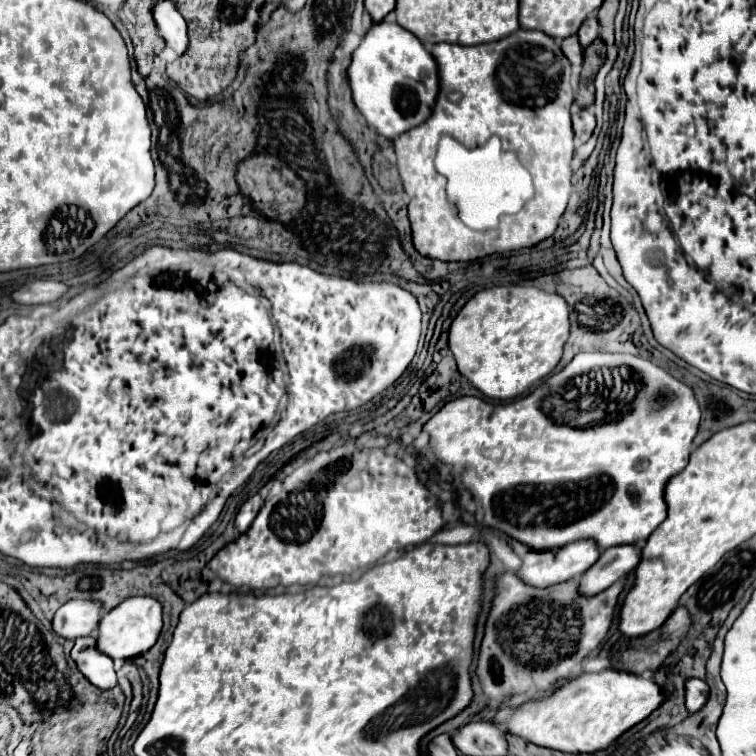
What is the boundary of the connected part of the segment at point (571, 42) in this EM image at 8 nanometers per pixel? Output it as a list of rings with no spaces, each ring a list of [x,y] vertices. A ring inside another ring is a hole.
[[[574,34],[574,36],[568,36],[566,40],[562,40],[562,52],[566,54],[566,58],[570,60],[570,64],[572,64],[572,70],[574,70],[574,74],[578,76],[580,74],[580,70],[582,70],[582,52],[584,52],[584,48],[580,46],[580,42],[578,42],[578,36]]]

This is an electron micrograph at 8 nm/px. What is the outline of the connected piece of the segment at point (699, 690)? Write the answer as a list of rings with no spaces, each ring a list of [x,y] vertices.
[[[690,678],[686,680],[686,708],[688,712],[698,712],[710,696],[710,688],[704,680],[698,678]]]

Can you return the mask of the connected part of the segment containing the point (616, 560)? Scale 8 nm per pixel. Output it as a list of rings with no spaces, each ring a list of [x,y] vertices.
[[[620,544],[606,548],[598,562],[582,574],[582,594],[592,596],[606,590],[618,578],[626,576],[640,564],[642,546],[640,544]]]

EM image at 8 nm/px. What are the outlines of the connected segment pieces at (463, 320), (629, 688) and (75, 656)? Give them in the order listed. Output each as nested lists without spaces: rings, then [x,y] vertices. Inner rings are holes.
[[[494,286],[494,288],[488,288],[488,290],[482,290],[482,292],[478,292],[474,298],[470,298],[468,302],[466,302],[466,306],[458,312],[458,316],[454,318],[454,322],[452,322],[452,326],[450,326],[450,350],[452,350],[452,354],[454,354],[454,358],[456,358],[456,362],[458,362],[458,370],[480,390],[480,392],[484,392],[488,398],[498,398],[498,400],[512,400],[512,398],[516,398],[516,396],[522,396],[534,382],[538,382],[538,380],[542,380],[544,376],[548,376],[554,368],[556,368],[556,364],[560,362],[560,358],[562,358],[562,346],[564,346],[564,342],[568,340],[568,334],[570,334],[570,320],[568,320],[568,304],[566,304],[566,300],[562,298],[562,296],[558,296],[556,292],[552,292],[552,294],[548,294],[548,292],[544,292],[544,290],[540,290],[540,288],[534,288],[534,286]]]
[[[608,668],[578,676],[548,698],[526,700],[516,708],[506,708],[498,712],[494,720],[506,720],[506,732],[524,738],[526,742],[560,752],[584,754],[608,748],[620,734],[646,720],[662,704],[664,692],[654,680]]]
[[[96,636],[78,638],[72,648],[72,660],[76,662],[78,670],[102,690],[116,686],[116,672],[114,662],[110,656],[96,648]]]

